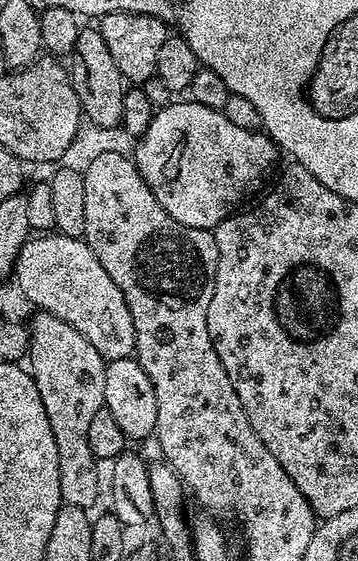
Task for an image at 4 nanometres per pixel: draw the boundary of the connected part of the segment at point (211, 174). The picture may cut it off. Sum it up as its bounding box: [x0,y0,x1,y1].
[135,102,278,230]

